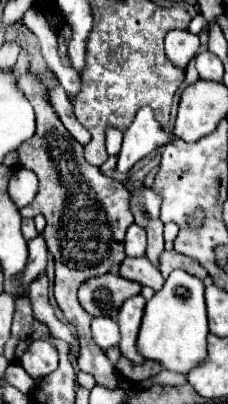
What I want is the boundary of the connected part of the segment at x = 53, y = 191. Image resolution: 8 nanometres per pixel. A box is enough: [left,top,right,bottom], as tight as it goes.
[17,72,133,388]

